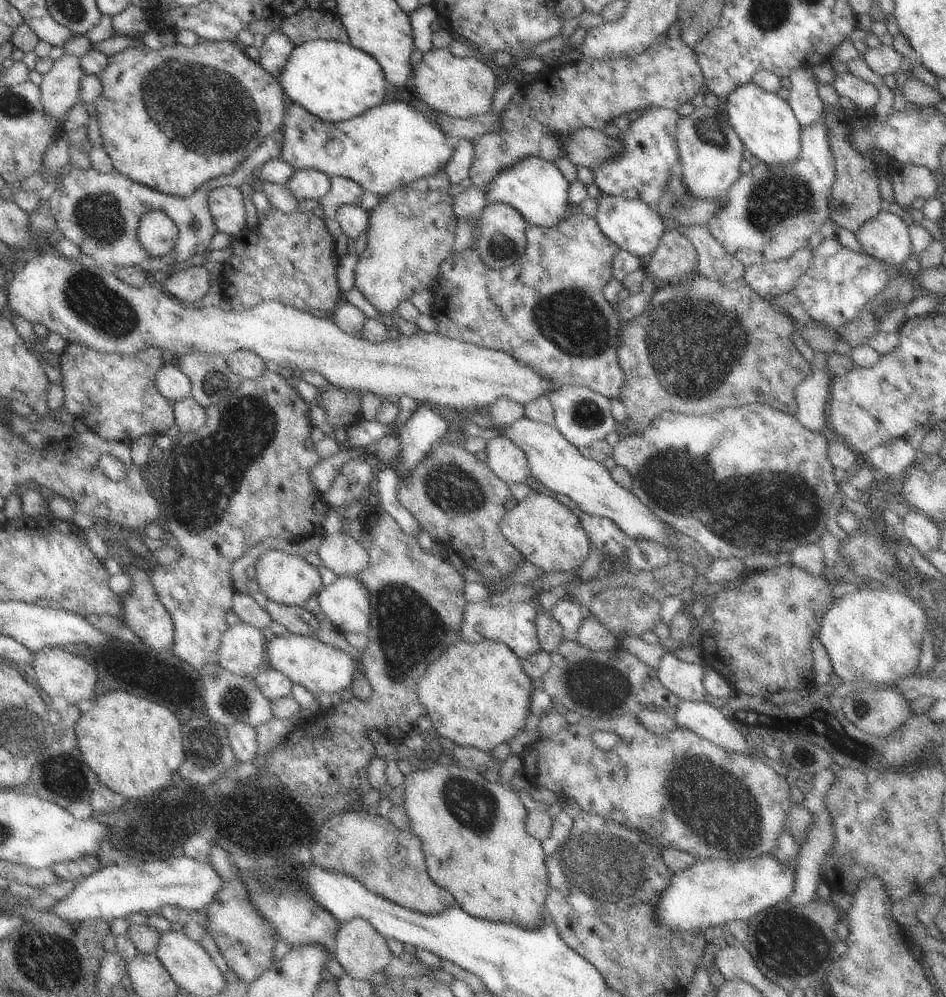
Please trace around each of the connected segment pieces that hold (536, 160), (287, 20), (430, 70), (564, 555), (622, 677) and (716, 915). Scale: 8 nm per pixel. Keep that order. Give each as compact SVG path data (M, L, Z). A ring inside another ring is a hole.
M530 156L502 170L487 186L486 200L487 204L498 204L498 202L510 204L522 214L528 225L550 228L564 218L570 185L571 183L560 173L555 164L538 156Z
M306 9L289 17L283 16L274 26L284 32L296 48L315 40L350 42L347 30L335 11Z
M449 47L430 49L422 54L422 61L413 67L414 86L420 98L434 111L449 117L467 119L483 115L492 108L496 94L496 74L480 56L460 58Z
M544 493L530 494L520 502L513 501L500 522L500 530L526 560L544 572L574 572L593 549L580 518L561 501Z
M567 635L558 648L551 653L552 666L543 676L542 688L552 698L554 709L571 710L587 719L614 719L626 714L638 714L642 710L654 708L660 710L674 708L681 701L666 688L657 676L657 670L648 666L635 655L617 646L613 650L592 652L578 644L574 637Z
M773 853L738 861L705 859L690 870L674 875L670 888L660 896L656 916L674 932L706 932L730 920L749 921L755 914L790 900L798 859L778 862Z

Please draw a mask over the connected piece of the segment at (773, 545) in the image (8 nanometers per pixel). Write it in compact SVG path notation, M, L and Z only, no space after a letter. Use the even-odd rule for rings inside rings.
M752 403L741 407L724 407L724 410L716 410L707 415L687 415L678 414L672 411L660 414L644 432L622 433L620 441L613 446L612 457L617 465L622 465L632 475L632 494L646 506L650 508L662 522L672 526L674 530L692 534L696 541L715 560L723 558L737 558L742 560L746 556L754 554L776 554L782 552L791 553L795 548L802 545L818 543L822 538L828 523L828 510L834 499L834 494L839 491L839 484L835 481L835 467L828 460L828 449L831 436L818 432L810 432L804 428L795 416L790 416L781 410L772 408L769 404Z

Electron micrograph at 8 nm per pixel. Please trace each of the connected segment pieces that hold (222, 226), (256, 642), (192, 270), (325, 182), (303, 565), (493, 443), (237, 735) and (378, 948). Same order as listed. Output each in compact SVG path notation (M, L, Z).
M224 185L212 189L207 196L207 205L217 231L235 237L247 228L246 209L239 187Z
M241 621L224 632L218 648L217 663L234 674L255 676L263 661L266 643L260 629Z
M203 265L180 266L175 274L168 276L164 286L161 286L167 294L178 301L197 306L206 296L210 288L212 278Z
M314 169L296 171L296 174L286 182L286 188L292 192L298 201L314 199L319 201L330 190L330 176Z
M267 550L260 555L255 564L255 580L261 590L271 601L300 606L322 590L322 578L319 569L308 563L300 555L288 554L282 550Z
M504 435L487 441L486 454L487 465L508 485L526 483L531 476L526 454Z
M234 722L227 729L230 746L237 764L252 762L258 754L258 732L246 722Z
M364 918L344 923L335 942L335 957L352 978L369 981L374 974L384 972L394 955L382 936Z

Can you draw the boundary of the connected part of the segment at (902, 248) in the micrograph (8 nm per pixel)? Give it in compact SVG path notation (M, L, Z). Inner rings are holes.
M881 210L860 227L856 238L866 254L902 266L912 255L908 227L900 216Z

